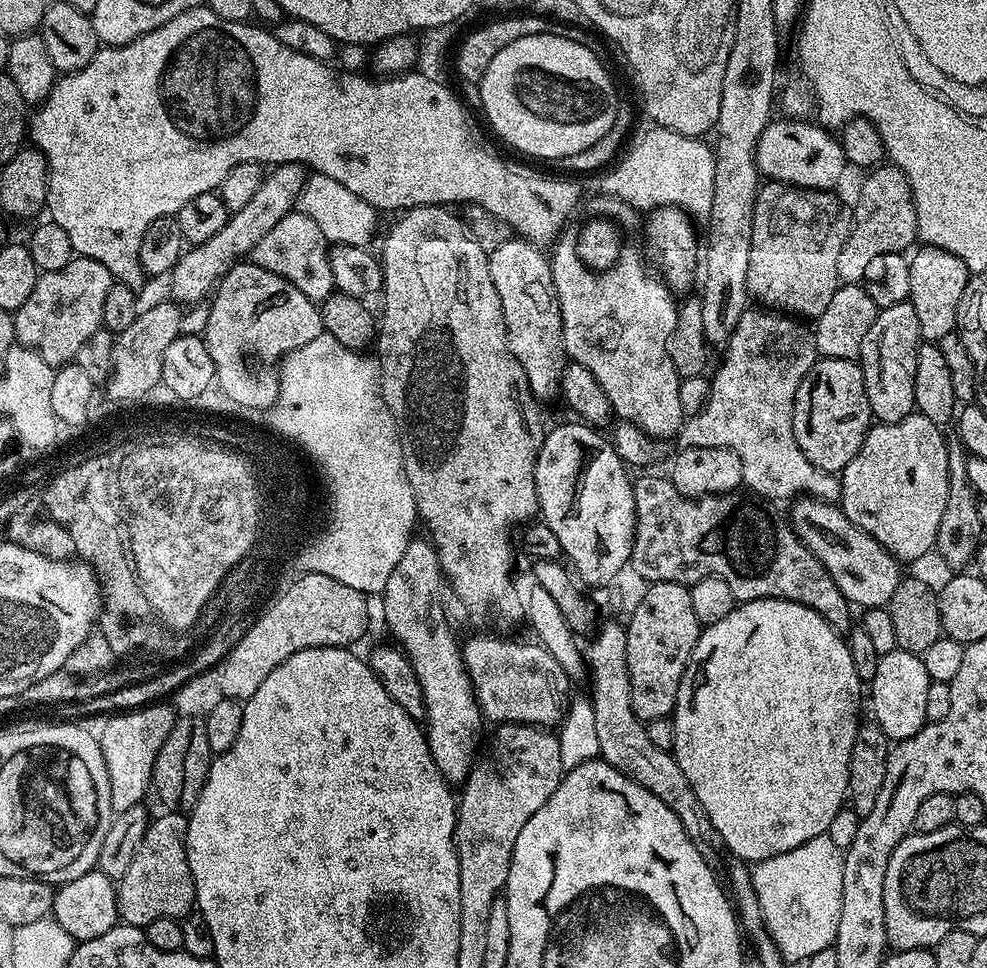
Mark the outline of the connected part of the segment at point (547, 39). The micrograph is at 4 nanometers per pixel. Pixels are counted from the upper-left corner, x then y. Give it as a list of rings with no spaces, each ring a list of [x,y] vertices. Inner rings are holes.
[[[530,34],[526,38],[518,38],[510,42],[510,46],[502,46],[498,54],[494,54],[490,66],[486,66],[486,74],[478,81],[480,88],[480,104],[484,107],[484,116],[488,119],[488,124],[509,144],[512,148],[517,148],[520,152],[525,152],[528,156],[537,156],[540,160],[560,160],[567,161],[568,157],[594,146],[598,138],[602,138],[606,133],[613,131],[616,124],[616,88],[612,85],[612,80],[608,77],[608,72],[604,69],[601,57],[593,52],[588,44],[580,44],[571,36],[555,36],[554,34]]]

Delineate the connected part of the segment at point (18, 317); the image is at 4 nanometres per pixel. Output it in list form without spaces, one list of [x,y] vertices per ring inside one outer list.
[[[76,256],[62,270],[40,272],[36,285],[14,314],[16,322],[15,343],[33,348],[46,362],[53,366],[71,364],[78,350],[86,346],[90,334],[103,325],[102,306],[106,306],[106,294],[114,281],[110,270],[102,262],[94,262],[85,256]]]

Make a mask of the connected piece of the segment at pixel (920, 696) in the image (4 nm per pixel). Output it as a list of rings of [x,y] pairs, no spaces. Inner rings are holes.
[[[888,652],[877,659],[877,669],[870,683],[872,689],[871,719],[884,731],[889,741],[899,742],[914,738],[918,730],[928,723],[926,718],[926,694],[932,685],[926,674],[923,659],[915,652]]]

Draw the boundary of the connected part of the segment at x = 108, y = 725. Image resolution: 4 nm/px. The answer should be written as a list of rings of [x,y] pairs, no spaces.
[[[155,702],[147,704],[144,707],[134,708],[129,711],[118,711],[115,714],[109,715],[104,721],[104,729],[98,732],[98,739],[100,741],[100,749],[102,750],[102,758],[106,762],[106,774],[108,775],[108,781],[110,782],[110,802],[112,803],[113,813],[119,814],[130,810],[135,804],[144,804],[146,798],[144,795],[149,795],[150,789],[152,788],[152,771],[154,770],[154,762],[158,758],[158,750],[162,750],[162,742],[166,742],[166,738],[170,734],[170,730],[176,725],[178,719],[178,713],[171,703],[168,702]]]

